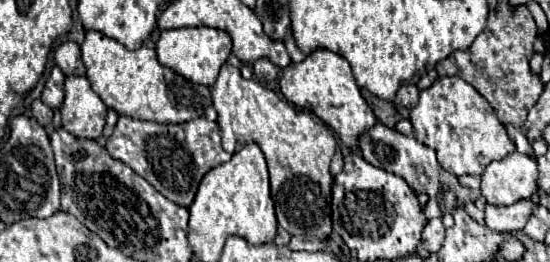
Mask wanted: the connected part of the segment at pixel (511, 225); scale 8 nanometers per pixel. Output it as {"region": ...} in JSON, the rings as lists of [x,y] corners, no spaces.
{"region":[[[515,202],[513,206],[485,206],[485,226],[493,232],[515,232],[523,230],[525,222],[529,220],[529,214],[533,212],[533,202]]]}

